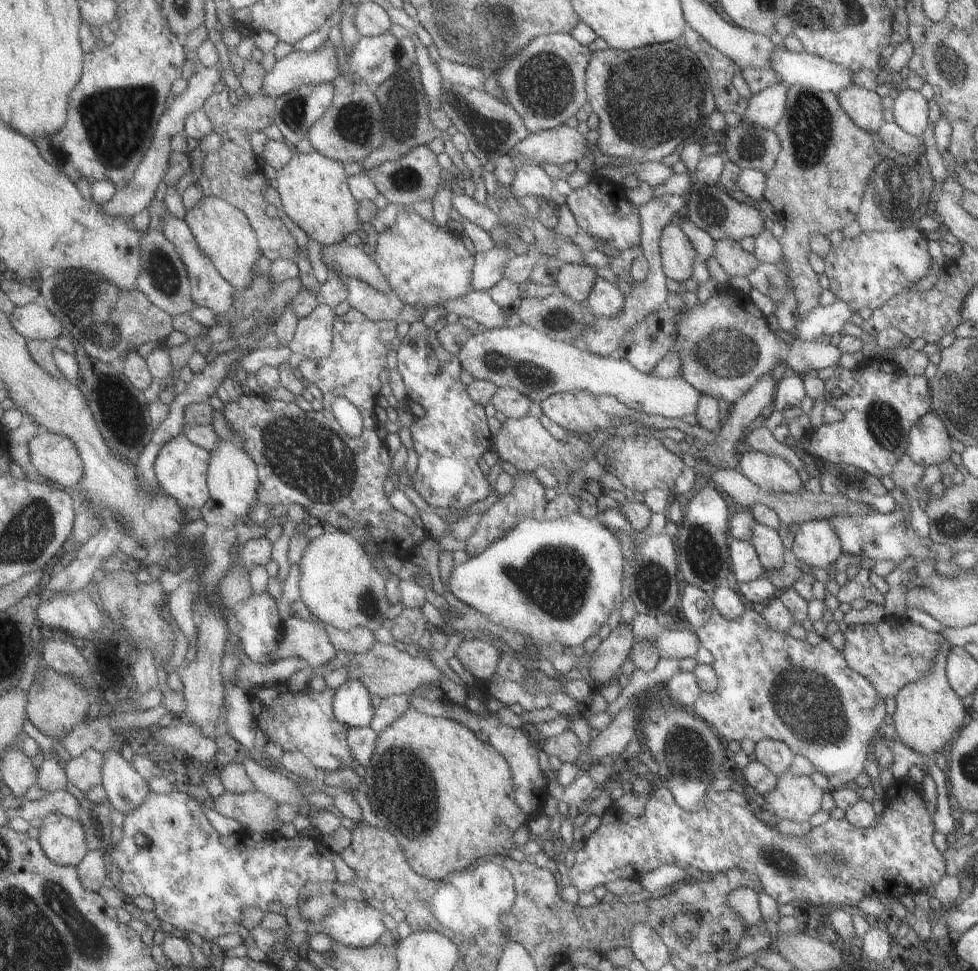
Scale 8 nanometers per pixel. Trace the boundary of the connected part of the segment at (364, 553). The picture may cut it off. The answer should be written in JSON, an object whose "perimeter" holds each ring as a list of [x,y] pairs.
{"perimeter":[[[346,532],[325,533],[315,538],[308,547],[301,564],[301,598],[312,609],[313,614],[329,625],[339,629],[352,630],[359,626],[371,628],[374,632],[389,626],[388,612],[392,608],[387,578],[379,571],[366,546]]]}

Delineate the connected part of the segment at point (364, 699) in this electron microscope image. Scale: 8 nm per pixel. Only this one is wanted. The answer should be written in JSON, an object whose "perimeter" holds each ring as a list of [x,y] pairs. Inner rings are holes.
{"perimeter":[[[346,681],[335,696],[336,716],[351,727],[370,727],[377,715],[372,697],[371,690],[362,681]]]}

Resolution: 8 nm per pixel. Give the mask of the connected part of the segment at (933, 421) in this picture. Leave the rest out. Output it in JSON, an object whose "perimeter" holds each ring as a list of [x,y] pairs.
{"perimeter":[[[934,412],[926,413],[909,430],[905,453],[924,468],[950,459],[952,436]]]}

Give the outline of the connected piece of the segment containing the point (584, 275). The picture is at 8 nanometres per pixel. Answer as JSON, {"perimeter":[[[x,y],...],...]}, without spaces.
{"perimeter":[[[564,263],[555,274],[554,288],[582,304],[598,278],[596,268],[586,264]]]}

